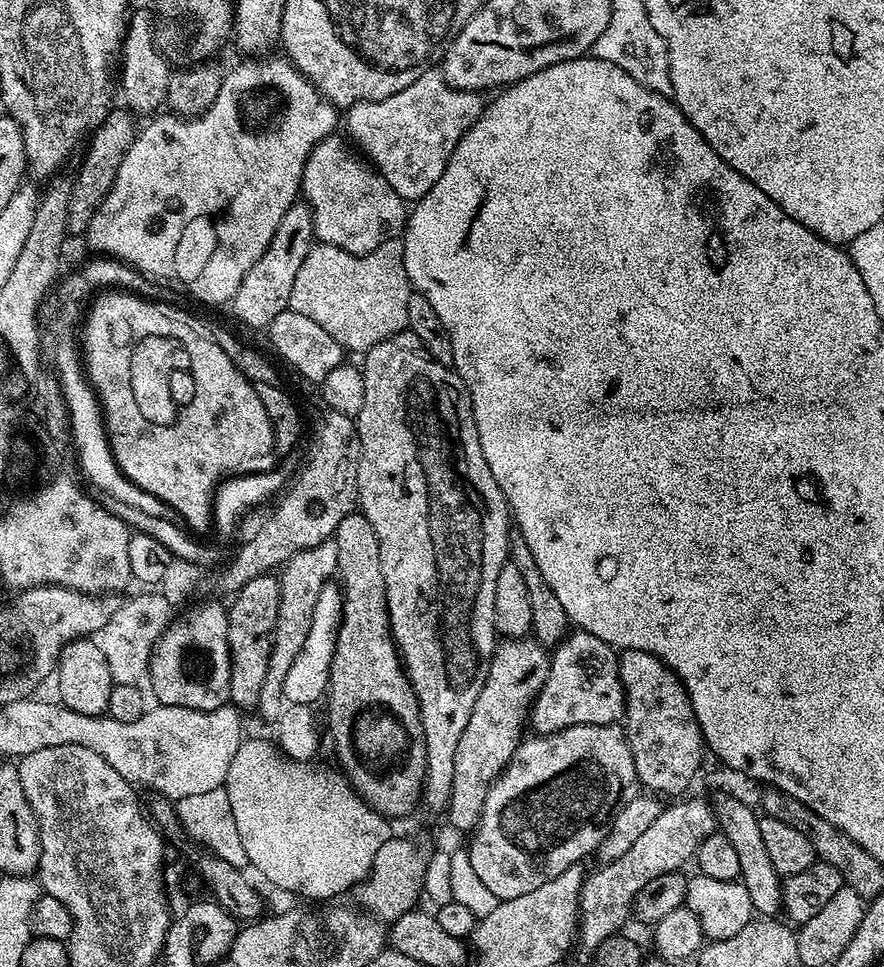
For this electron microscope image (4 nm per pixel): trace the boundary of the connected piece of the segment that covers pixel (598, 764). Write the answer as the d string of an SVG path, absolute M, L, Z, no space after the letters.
M616 724L570 726L561 732L529 737L529 740L528 737L521 739L512 761L489 786L480 821L471 833L472 841L466 845L474 871L497 901L530 894L542 882L550 882L550 878L558 878L558 874L579 865L583 856L591 852L593 855L606 838L618 810L638 794L634 758L623 727Z

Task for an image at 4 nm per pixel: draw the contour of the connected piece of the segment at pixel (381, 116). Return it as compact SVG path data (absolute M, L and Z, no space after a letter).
M429 70L422 78L410 82L406 90L390 94L390 98L353 104L346 112L347 135L402 199L415 202L442 178L450 154L454 154L458 142L468 133L468 127L486 107L485 101L480 99L481 93L450 86L444 80L443 71Z

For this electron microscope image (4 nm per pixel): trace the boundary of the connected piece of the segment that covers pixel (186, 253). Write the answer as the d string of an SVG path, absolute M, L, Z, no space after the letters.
M248 58L243 61L245 64L240 64L237 68L230 70L228 68L223 73L221 89L218 90L217 98L199 116L185 118L175 114L157 115L145 123L149 123L145 128L143 125L137 131L135 142L130 146L126 158L122 158L122 166L118 166L118 178L114 178L114 186L110 190L110 194L106 194L102 206L98 206L94 218L88 224L87 247L93 253L123 260L124 263L139 268L149 277L171 282L199 303L201 300L204 304L227 305L231 301L242 278L246 278L250 266L254 266L254 262L258 262L258 258L262 258L262 254L270 246L270 242L274 238L274 230L278 230L278 222L282 222L282 214L286 214L286 210L290 210L290 206L297 203L306 158L312 153L316 143L325 140L326 137L337 131L337 109L317 92L312 83L293 66L292 61L287 58L268 59L272 58Z

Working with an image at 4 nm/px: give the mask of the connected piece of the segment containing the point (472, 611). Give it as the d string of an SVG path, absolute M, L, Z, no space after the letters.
M402 331L378 342L374 347L363 353L362 371L364 373L364 389L366 398L362 402L362 410L355 416L356 433L360 439L360 461L358 462L358 501L359 511L374 526L374 534L380 543L380 561L382 562L382 578L386 586L386 602L388 603L388 624L392 628L393 640L401 661L408 673L408 680L419 700L420 721L423 724L423 740L426 742L425 779L444 778L450 780L454 774L454 756L457 753L458 738L462 738L462 730L470 718L470 710L474 710L474 701L478 698L478 690L482 690L482 682L488 673L492 654L498 643L498 633L494 622L494 596L499 571L509 563L508 534L510 531L510 509L508 499L502 494L498 482L494 482L494 474L490 474L490 466L486 462L486 454L482 454L482 446L476 429L476 419L472 413L470 394L462 382L462 378L449 365L438 362L426 350L426 346L418 338L418 334Z

